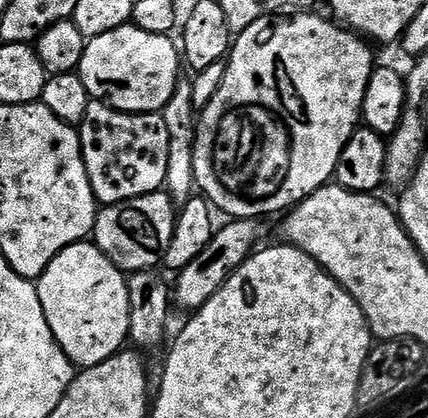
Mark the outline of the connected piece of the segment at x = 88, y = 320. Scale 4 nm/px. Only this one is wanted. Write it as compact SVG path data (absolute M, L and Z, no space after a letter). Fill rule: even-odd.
M93 242L70 244L42 274L37 281L41 310L45 310L45 322L53 330L53 338L61 350L80 369L92 368L105 362L110 356L116 356L129 340L129 290L127 276Z

